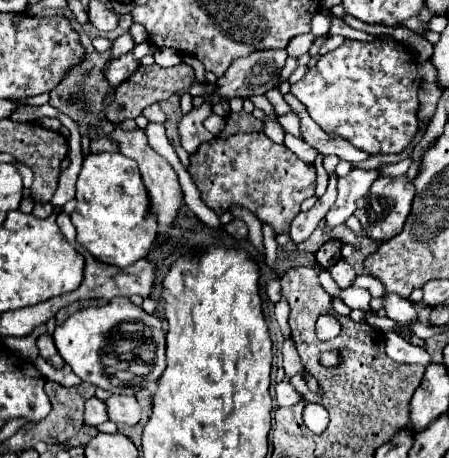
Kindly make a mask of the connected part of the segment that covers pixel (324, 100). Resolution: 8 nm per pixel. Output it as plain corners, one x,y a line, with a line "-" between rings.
345,40
337,50
321,56
307,74
291,86
291,94
305,106
309,116
329,134
349,140
355,148
371,154
399,154
417,134
417,100
419,76
413,52
395,40
389,42
357,42

